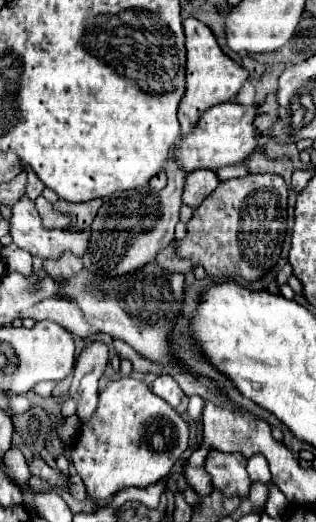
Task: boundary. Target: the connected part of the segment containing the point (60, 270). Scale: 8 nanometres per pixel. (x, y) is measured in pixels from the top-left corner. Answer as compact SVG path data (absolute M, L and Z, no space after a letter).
M63 252L57 260L45 258L43 260L43 268L55 280L65 280L65 278L71 278L73 274L77 274L83 268L83 262L81 262L79 256L75 256L71 252Z

